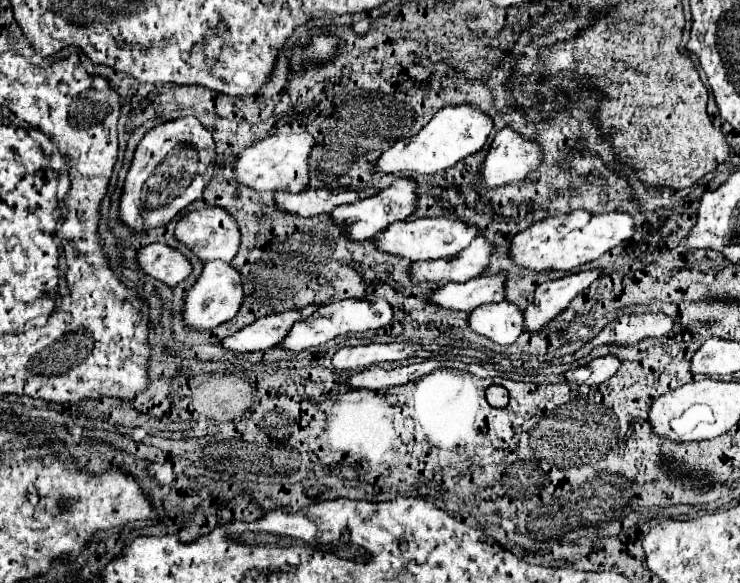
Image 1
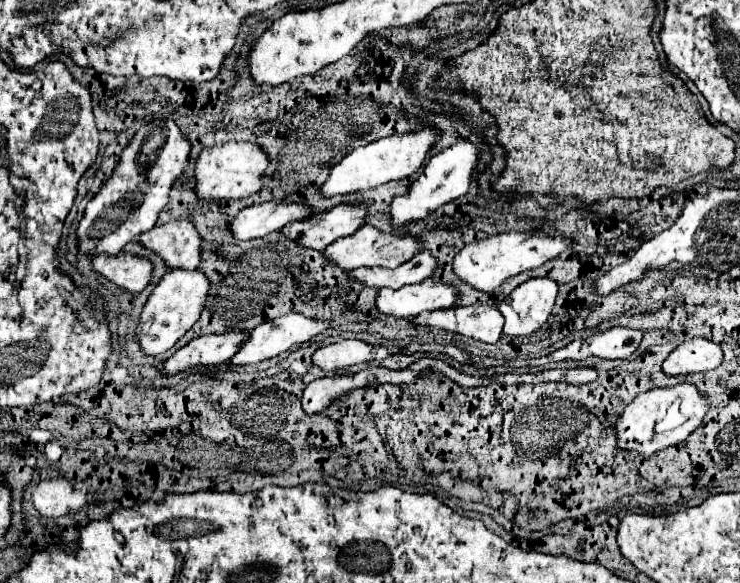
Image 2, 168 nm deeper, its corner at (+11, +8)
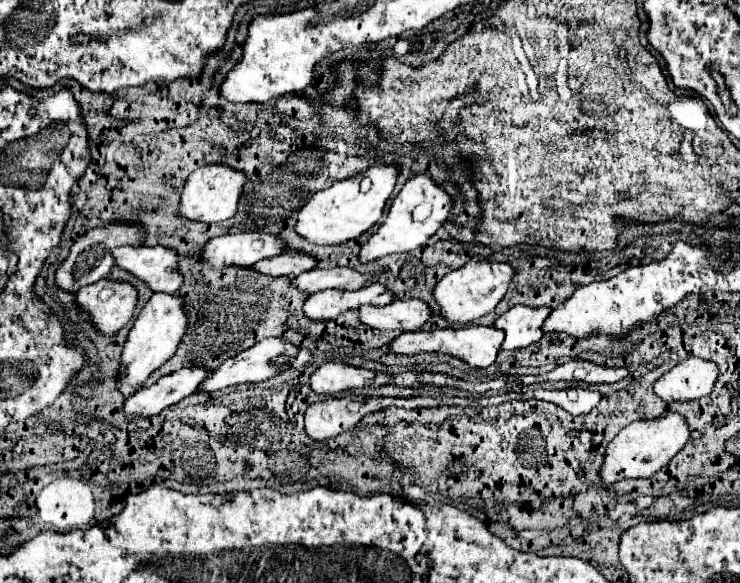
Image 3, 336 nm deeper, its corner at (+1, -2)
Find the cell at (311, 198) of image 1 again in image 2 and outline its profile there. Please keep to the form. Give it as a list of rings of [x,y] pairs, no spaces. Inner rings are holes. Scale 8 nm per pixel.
[[[261,202],[243,208],[231,220],[231,232],[237,240],[263,238],[273,230],[281,230],[289,220],[301,220],[313,214],[313,208],[301,202]]]

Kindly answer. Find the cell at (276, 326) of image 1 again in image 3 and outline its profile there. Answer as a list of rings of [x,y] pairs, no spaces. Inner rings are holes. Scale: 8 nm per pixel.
[[[181,368],[175,374],[159,378],[153,386],[137,390],[131,398],[127,398],[123,402],[123,412],[125,412],[127,420],[151,418],[151,416],[159,414],[161,410],[177,404],[185,396],[193,394],[197,390],[199,382],[203,382],[203,378],[207,378],[207,376],[209,374],[203,370]]]

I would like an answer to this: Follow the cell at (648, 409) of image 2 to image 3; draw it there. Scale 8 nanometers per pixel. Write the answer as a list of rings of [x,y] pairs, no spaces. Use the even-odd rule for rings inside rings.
[[[667,414],[657,420],[633,422],[609,442],[603,464],[599,468],[599,476],[605,484],[615,484],[625,478],[649,478],[657,470],[667,466],[667,462],[687,444],[687,438],[689,428],[679,414]]]

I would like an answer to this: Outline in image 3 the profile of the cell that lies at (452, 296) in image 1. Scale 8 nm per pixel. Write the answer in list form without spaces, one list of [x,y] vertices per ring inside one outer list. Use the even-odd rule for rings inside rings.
[[[397,300],[383,308],[377,306],[361,306],[357,308],[359,320],[377,330],[419,330],[431,316],[431,310],[421,300]]]

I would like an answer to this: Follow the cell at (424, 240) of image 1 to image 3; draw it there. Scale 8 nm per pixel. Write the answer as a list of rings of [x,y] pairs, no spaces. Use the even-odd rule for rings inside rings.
[[[313,268],[307,270],[291,280],[291,284],[305,292],[305,294],[315,294],[327,288],[337,288],[337,290],[359,290],[367,282],[365,274],[359,274],[351,268]]]

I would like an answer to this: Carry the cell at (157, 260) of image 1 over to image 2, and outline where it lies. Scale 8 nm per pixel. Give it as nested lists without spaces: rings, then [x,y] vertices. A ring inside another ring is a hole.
[[[101,254],[93,260],[93,268],[117,286],[135,294],[147,288],[153,278],[153,262],[135,254]]]

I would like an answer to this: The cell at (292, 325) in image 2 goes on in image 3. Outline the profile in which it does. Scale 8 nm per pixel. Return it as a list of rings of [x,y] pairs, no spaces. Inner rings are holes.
[[[277,338],[261,340],[255,346],[251,346],[249,350],[243,350],[237,356],[227,358],[215,372],[209,374],[209,378],[205,378],[199,384],[197,392],[209,394],[209,392],[225,390],[229,386],[237,386],[237,384],[245,384],[245,382],[249,382],[249,384],[263,382],[285,370],[279,366],[271,366],[269,360],[279,354],[295,356],[295,350],[299,350],[299,346],[295,346],[291,342],[279,342]]]

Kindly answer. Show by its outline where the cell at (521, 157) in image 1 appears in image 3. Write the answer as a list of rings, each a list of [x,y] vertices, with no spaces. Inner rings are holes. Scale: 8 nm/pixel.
[[[423,174],[411,176],[405,182],[405,186],[401,188],[401,192],[395,196],[395,200],[389,208],[387,220],[381,222],[379,230],[373,232],[369,236],[369,240],[361,244],[359,260],[373,262],[373,260],[387,256],[387,254],[409,252],[409,250],[423,246],[433,236],[433,232],[437,232],[443,226],[443,222],[449,216],[451,204],[453,204],[453,200],[447,196],[447,192],[441,186],[437,186],[435,182],[431,182],[429,176],[423,176]]]

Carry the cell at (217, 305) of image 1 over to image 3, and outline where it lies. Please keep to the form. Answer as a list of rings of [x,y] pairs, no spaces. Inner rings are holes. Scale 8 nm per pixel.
[[[153,294],[149,302],[141,308],[123,344],[121,366],[115,380],[115,386],[123,394],[123,398],[129,398],[131,394],[135,394],[141,388],[141,384],[151,376],[151,372],[157,370],[163,362],[167,362],[167,358],[171,358],[185,330],[187,330],[187,314],[183,310],[183,302],[179,302],[175,294]]]

